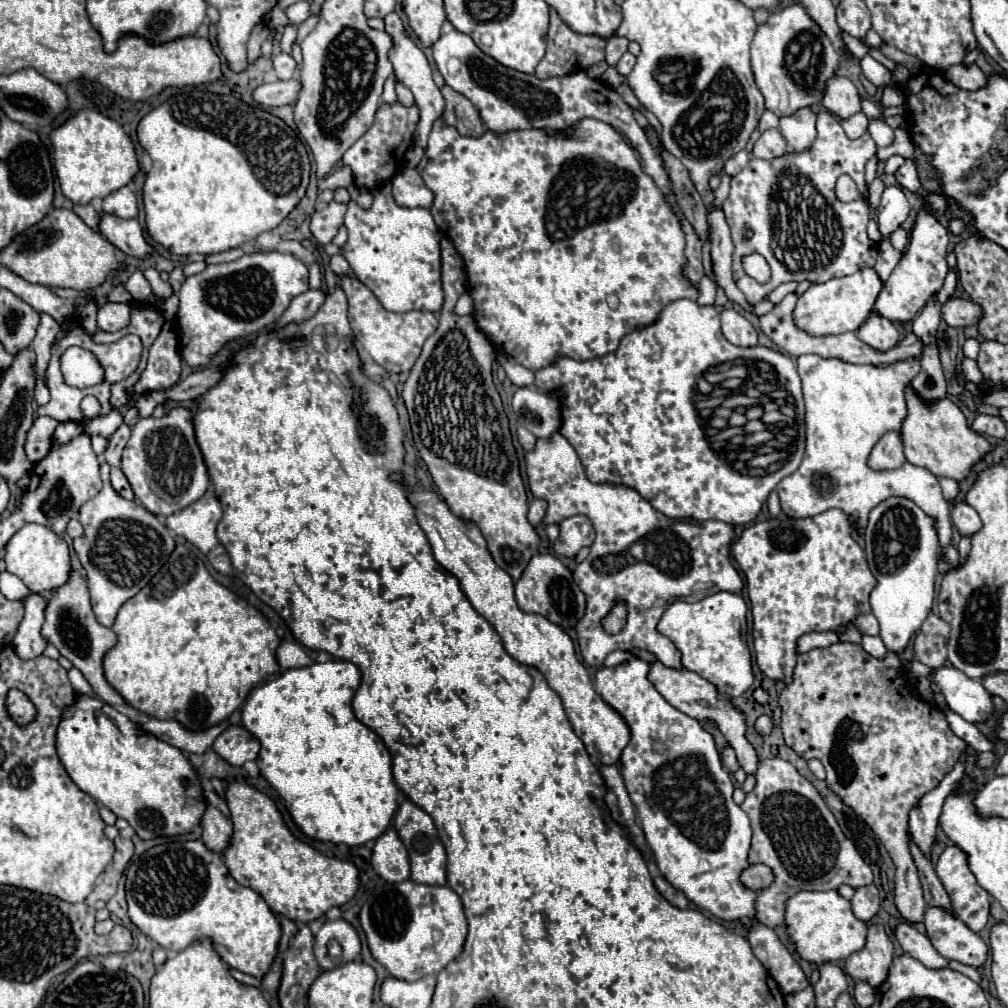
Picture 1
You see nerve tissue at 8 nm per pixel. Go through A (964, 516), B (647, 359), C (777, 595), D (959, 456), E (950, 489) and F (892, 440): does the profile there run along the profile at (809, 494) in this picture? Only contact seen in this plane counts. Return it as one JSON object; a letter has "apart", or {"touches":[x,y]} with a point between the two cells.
{"A":{"touches":[950,514]},"B":{"touches":[803,424]},"C":{"touches":[816,514]},"D":{"touches":[905,406]},"E":{"touches":[942,492]},"F":{"touches":[871,451]}}

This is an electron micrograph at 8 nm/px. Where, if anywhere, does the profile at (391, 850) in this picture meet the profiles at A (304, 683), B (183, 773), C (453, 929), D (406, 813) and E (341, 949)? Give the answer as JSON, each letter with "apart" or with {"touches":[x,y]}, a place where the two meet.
{"A":{"touches":[381,835]},"B":"apart","C":{"touches":[398,882]},"D":{"touches":[406,849]},"E":"apart"}

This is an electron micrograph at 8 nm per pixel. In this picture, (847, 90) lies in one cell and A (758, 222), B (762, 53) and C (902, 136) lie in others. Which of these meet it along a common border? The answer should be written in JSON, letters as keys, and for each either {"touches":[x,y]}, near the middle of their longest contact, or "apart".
{"A":{"touches":[831,112]},"B":{"touches":[824,88]},"C":"apart"}

